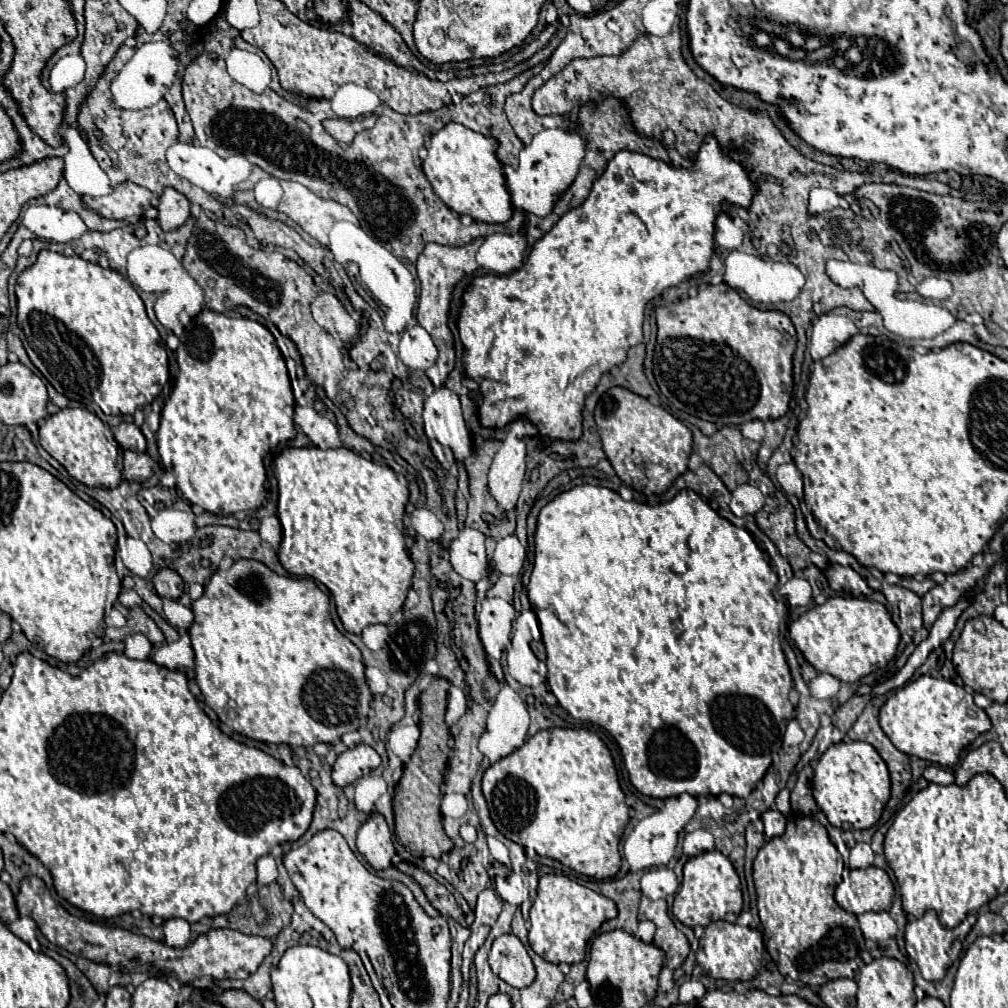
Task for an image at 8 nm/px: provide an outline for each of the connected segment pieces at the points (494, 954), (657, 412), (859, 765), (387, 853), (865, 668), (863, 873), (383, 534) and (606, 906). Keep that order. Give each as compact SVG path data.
M513 934L499 936L489 952L491 970L515 988L525 988L535 980L535 966L521 944Z
M611 388L595 408L595 422L611 466L633 490L643 492L645 496L663 494L671 482L687 470L691 430L661 406L653 406L647 398L625 388Z
M839 742L819 758L813 776L813 796L827 820L841 830L871 828L889 800L889 772L877 750L867 742Z
M371 814L365 820L357 834L357 850L375 870L385 870L393 864L391 858L395 856L395 848L383 816Z
M853 596L827 598L825 604L807 610L791 622L789 634L813 668L843 682L857 682L877 668L885 668L895 658L899 644L899 630L887 608L879 602L859 600Z
M869 866L863 870L849 870L849 888L837 894L841 908L853 914L883 912L893 904L895 888L889 874L881 868Z
M309 446L285 448L275 460L275 478L279 484L277 518L283 530L277 552L281 566L289 574L309 576L325 584L347 632L361 634L363 628L371 624L387 624L391 616L403 608L413 576L413 562L403 534L403 512L409 500L405 477L389 466L369 462L347 448L321 450Z
M545 874L539 880L537 900L531 906L529 944L535 954L551 964L575 964L585 958L589 938L599 930L605 920L617 916L615 902L597 894L563 874Z

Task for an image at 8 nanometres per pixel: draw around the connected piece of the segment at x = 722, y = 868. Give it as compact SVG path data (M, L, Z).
M719 850L703 852L683 866L683 884L675 896L673 902L673 916L693 928L693 926L707 926L715 920L735 922L743 906L743 894L741 894L741 880L729 862L727 856L723 856Z

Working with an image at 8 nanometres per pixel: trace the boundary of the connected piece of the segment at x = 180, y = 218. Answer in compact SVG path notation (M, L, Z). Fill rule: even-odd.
M165 188L165 192L159 196L157 212L159 212L157 216L159 226L163 230L175 230L189 218L189 202L173 188Z

